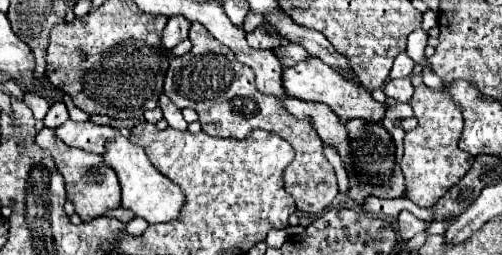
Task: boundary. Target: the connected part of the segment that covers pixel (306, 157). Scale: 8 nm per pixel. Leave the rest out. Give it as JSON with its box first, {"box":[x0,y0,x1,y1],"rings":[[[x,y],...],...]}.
{"box":[165,22,339,214],"rings":[[[199,22],[191,24],[189,30],[189,40],[193,44],[193,48],[181,56],[181,58],[173,58],[165,76],[165,94],[171,98],[171,102],[177,108],[193,108],[199,114],[199,122],[201,122],[201,130],[207,132],[209,136],[227,136],[227,138],[235,138],[241,140],[245,136],[249,136],[249,132],[253,128],[263,128],[269,130],[281,138],[285,138],[293,150],[295,150],[295,160],[291,162],[291,166],[285,170],[285,190],[295,198],[297,208],[309,214],[317,214],[323,212],[339,194],[337,190],[337,178],[335,178],[335,170],[329,164],[329,160],[323,154],[323,142],[321,138],[315,134],[313,126],[307,120],[297,120],[293,118],[287,110],[283,110],[283,106],[273,98],[273,96],[263,96],[261,92],[257,92],[255,84],[253,84],[253,70],[241,62],[235,60],[235,54],[231,54],[231,50],[227,46],[223,46],[221,42],[217,42],[205,26],[199,26]]]}

